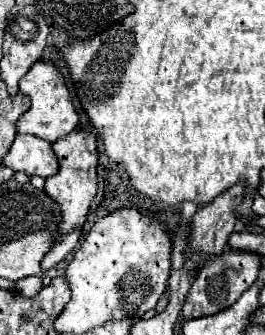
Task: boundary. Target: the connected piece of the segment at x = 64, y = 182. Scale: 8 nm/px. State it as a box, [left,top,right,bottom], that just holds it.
[46,130,98,238]

